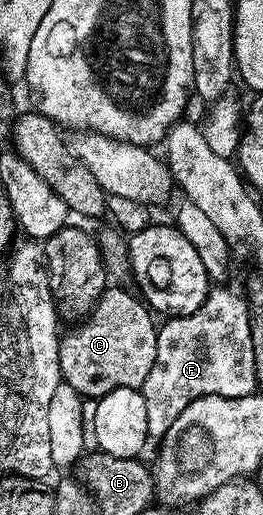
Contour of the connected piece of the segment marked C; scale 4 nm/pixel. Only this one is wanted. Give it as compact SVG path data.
M114 285L107 286L89 315L75 326L79 327L61 336L58 356L62 381L72 385L79 397L97 401L116 389L140 389L148 373L152 373L158 327L150 308L133 290L130 291Z

